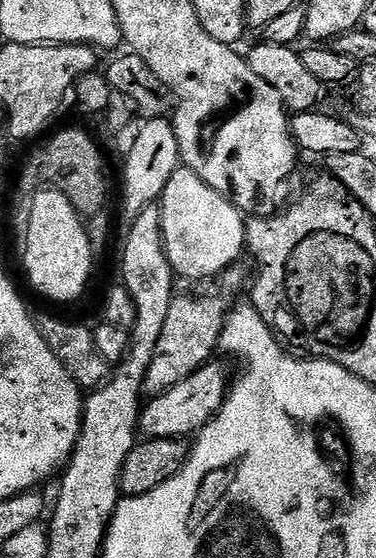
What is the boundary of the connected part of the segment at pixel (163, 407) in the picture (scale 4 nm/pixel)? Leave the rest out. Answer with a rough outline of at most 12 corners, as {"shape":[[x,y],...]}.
{"shape":[[212,359],[150,398],[147,439],[190,438],[219,414],[227,369]]}

